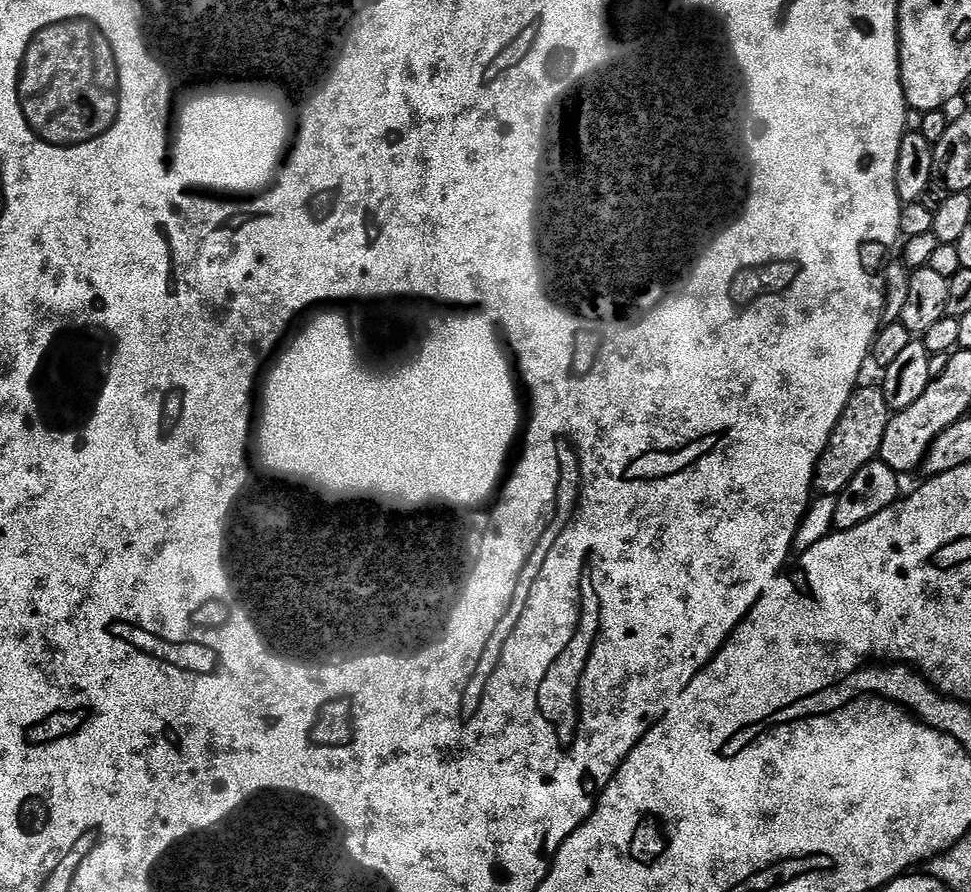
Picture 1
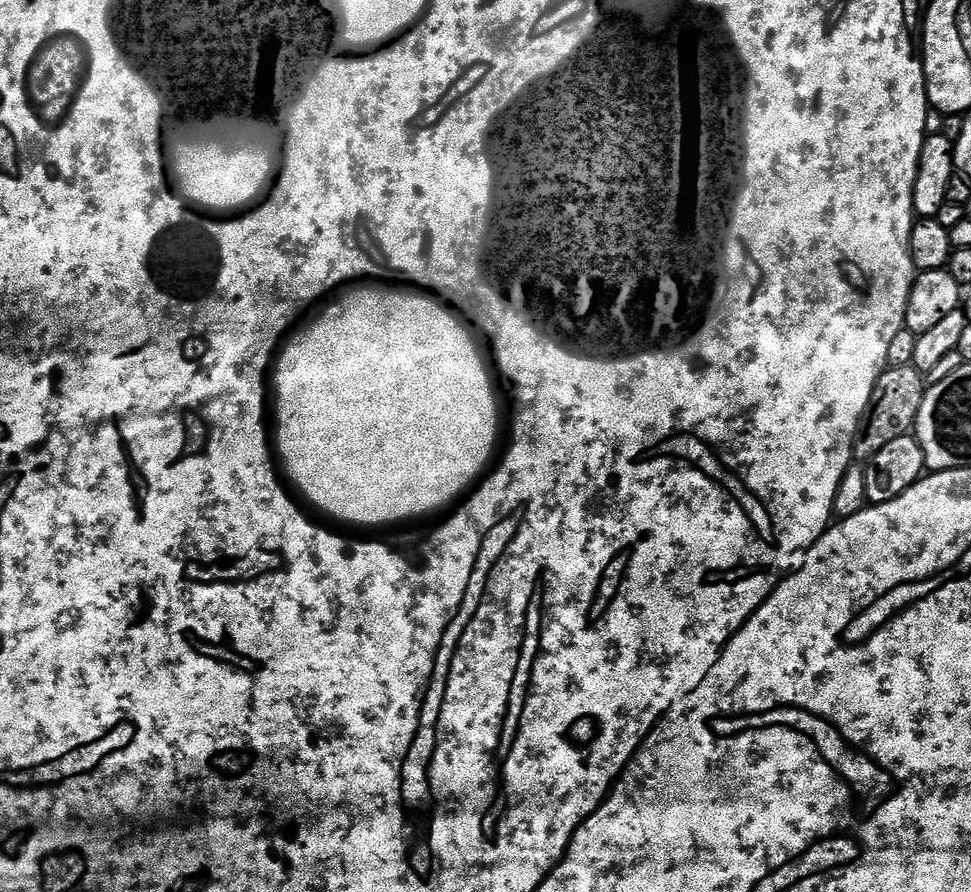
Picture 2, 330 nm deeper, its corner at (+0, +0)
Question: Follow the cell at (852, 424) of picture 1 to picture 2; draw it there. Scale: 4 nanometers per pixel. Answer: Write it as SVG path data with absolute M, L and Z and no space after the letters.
M911 364L897 368L885 368L874 390L870 394L870 402L858 422L856 437L852 443L852 454L857 461L871 460L882 446L894 442L894 438L909 435L915 429L918 410L922 406L922 398L926 391L926 376Z

